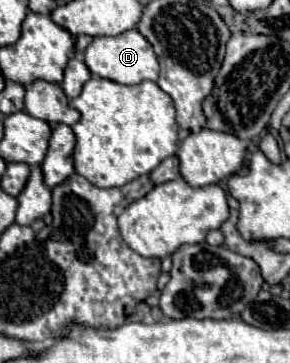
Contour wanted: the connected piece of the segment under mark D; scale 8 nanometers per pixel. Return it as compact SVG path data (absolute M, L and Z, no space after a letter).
M129 29L117 37L95 37L85 49L85 65L93 75L125 85L135 85L145 79L157 81L159 75L159 63L153 53L153 47L137 29Z

